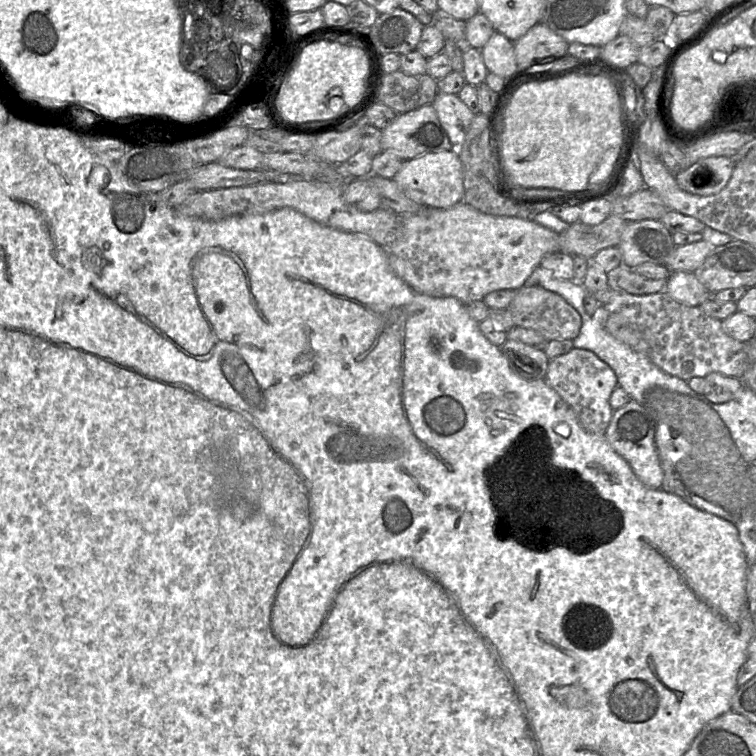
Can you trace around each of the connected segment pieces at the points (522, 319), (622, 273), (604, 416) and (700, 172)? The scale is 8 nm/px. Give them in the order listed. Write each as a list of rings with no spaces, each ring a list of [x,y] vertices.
[[[522,286],[508,306],[516,326],[533,329],[548,341],[554,339],[573,340],[579,334],[582,319],[579,312],[561,295],[541,286]]]
[[[623,263],[622,265],[614,268],[613,270],[607,273],[608,286],[616,291],[626,291],[630,294],[634,295],[645,295],[645,294],[653,294],[662,291],[666,291],[667,280],[668,279],[648,279],[636,272],[632,269],[626,267]]]
[[[573,347],[550,360],[545,380],[572,408],[582,428],[595,435],[605,435],[613,415],[609,399],[618,386],[617,376],[607,363],[590,350]]]
[[[711,156],[673,174],[682,190],[695,195],[709,196],[720,192],[726,186],[734,167],[735,162],[730,157]]]

